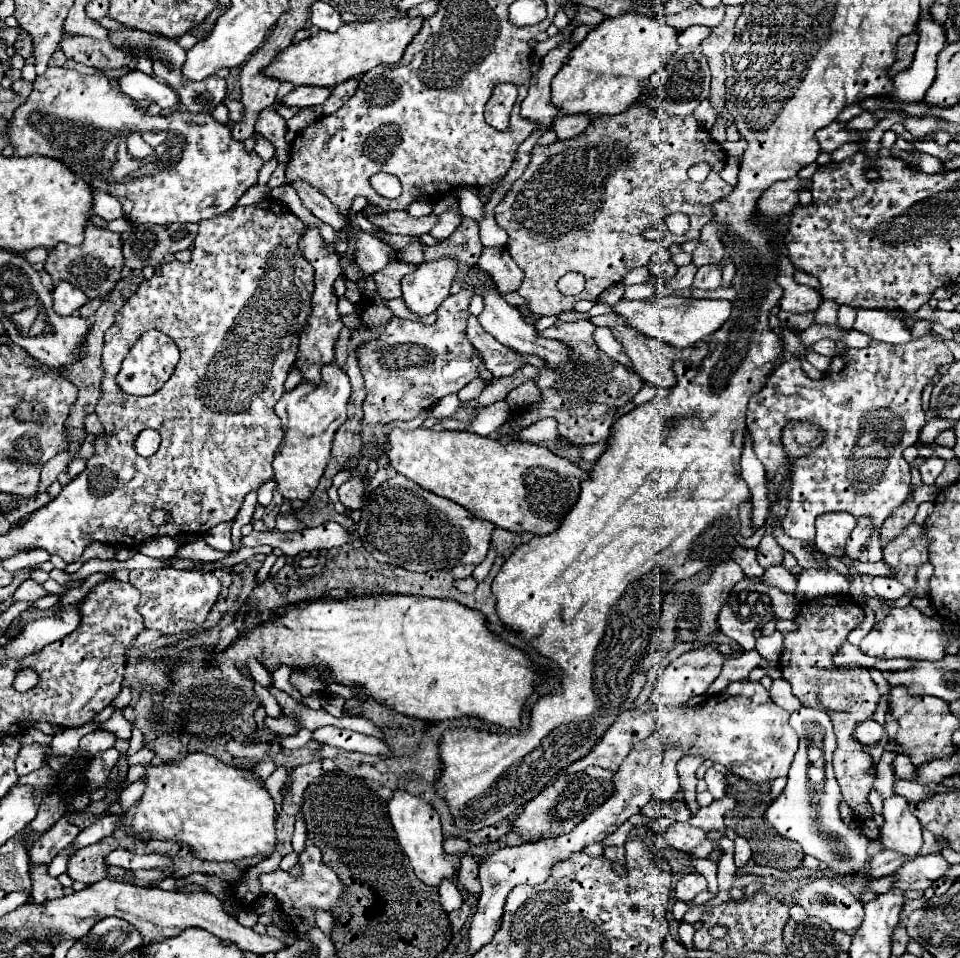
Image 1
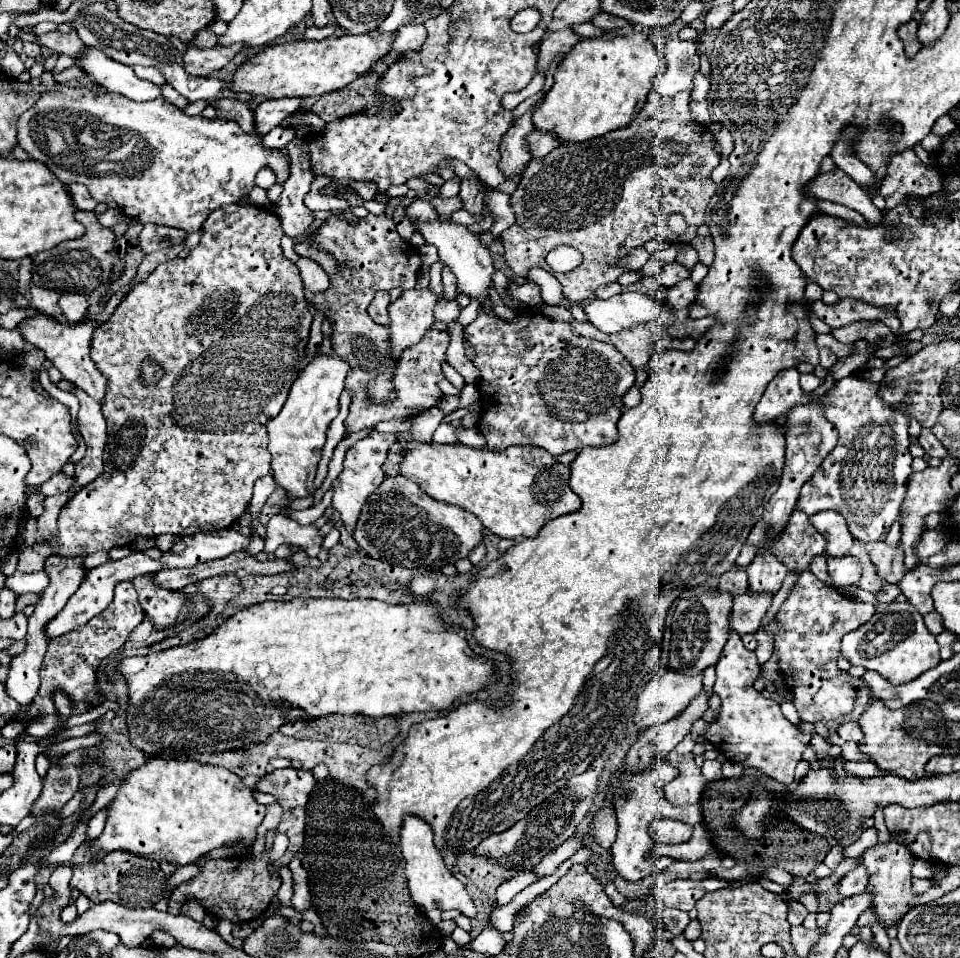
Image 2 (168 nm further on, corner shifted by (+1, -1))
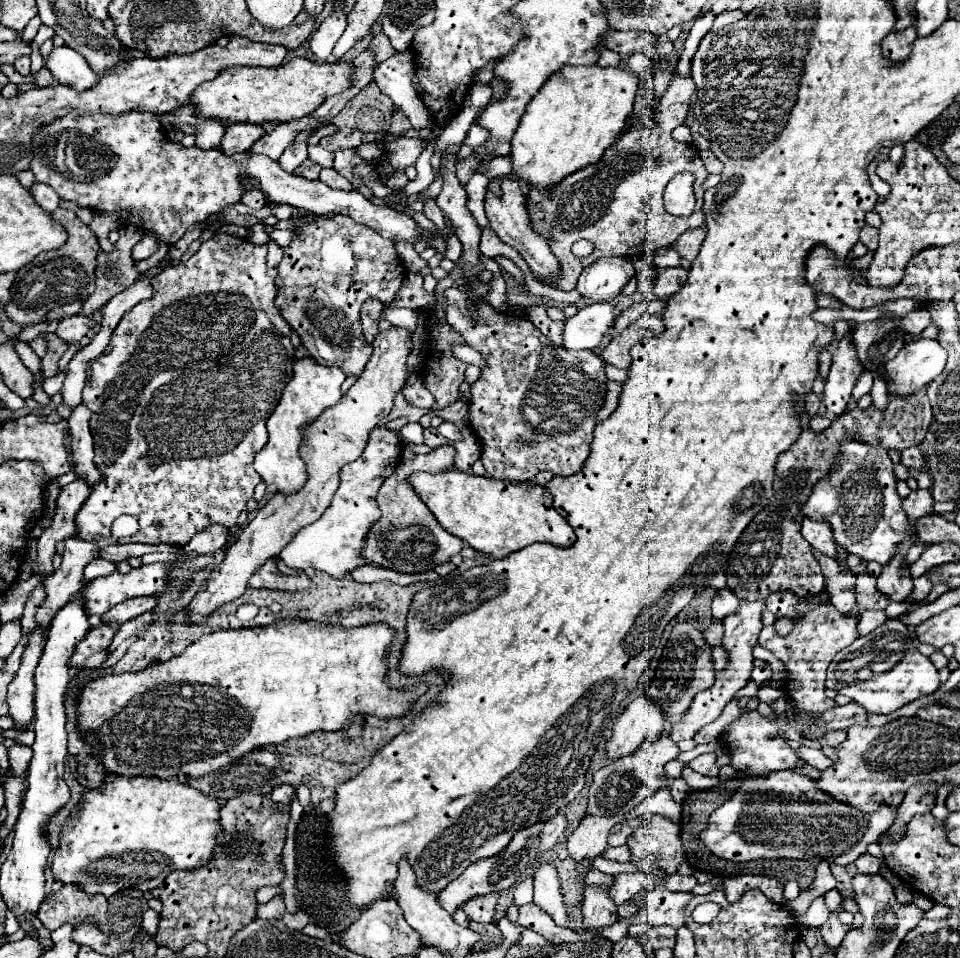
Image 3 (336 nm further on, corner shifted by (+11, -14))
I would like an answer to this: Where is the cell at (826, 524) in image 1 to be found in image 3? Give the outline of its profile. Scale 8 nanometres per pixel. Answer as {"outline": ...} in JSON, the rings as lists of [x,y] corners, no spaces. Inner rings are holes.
{"outline":[[[805,518],[801,524],[801,536],[819,552],[825,552],[827,556],[835,558],[835,542],[833,542],[833,532],[827,522],[823,520],[809,520]]]}

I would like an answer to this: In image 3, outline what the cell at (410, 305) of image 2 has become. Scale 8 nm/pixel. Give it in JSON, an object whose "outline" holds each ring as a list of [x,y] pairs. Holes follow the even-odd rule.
{"outline":[[[391,328],[375,336],[373,354],[363,374],[335,406],[321,412],[317,420],[311,422],[303,432],[299,454],[307,466],[307,482],[295,494],[277,492],[263,508],[259,508],[257,516],[241,528],[237,540],[225,550],[225,560],[213,568],[207,582],[187,606],[187,624],[205,624],[221,604],[243,596],[247,582],[257,572],[257,568],[261,568],[269,558],[277,556],[301,528],[313,524],[329,508],[333,494],[339,488],[341,468],[361,456],[369,440],[369,430],[391,412],[393,398],[401,392],[409,378],[409,338],[411,332],[403,328]]]}

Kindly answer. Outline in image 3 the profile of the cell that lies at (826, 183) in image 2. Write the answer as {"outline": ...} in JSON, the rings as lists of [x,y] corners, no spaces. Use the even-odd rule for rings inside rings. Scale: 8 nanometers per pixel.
{"outline":[[[863,226],[863,230],[861,230],[861,242],[863,242],[871,252],[875,252],[875,250],[877,250],[877,242],[879,242],[877,228],[873,228],[873,226]]]}

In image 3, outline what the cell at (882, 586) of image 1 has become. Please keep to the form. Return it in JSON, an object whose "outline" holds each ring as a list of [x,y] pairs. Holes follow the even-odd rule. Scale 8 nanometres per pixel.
{"outline":[[[865,610],[865,612],[861,612],[859,624],[857,624],[859,636],[867,636],[867,634],[873,632],[877,626],[881,626],[885,620],[887,620],[887,618],[885,618],[885,612],[883,612],[883,610]]]}

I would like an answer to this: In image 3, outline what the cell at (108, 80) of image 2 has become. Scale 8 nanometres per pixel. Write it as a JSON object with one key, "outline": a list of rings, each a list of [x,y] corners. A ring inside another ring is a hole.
{"outline":[[[53,48],[45,60],[45,68],[51,72],[57,84],[67,84],[75,90],[91,88],[97,82],[97,74],[89,68],[87,60],[73,48]]]}

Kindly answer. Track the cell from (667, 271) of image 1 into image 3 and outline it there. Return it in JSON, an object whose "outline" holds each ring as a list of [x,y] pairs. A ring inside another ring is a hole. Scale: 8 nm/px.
{"outline":[[[683,266],[659,270],[657,282],[655,282],[655,296],[661,300],[667,300],[673,292],[677,292],[677,288],[681,288],[681,284],[685,284],[685,280],[687,280],[687,270]]]}

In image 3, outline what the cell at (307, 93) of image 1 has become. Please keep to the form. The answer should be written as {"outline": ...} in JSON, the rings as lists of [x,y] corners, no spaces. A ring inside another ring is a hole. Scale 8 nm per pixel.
{"outline":[[[227,124],[223,140],[219,144],[221,152],[225,152],[227,156],[235,152],[247,152],[263,134],[265,130],[257,124]]]}

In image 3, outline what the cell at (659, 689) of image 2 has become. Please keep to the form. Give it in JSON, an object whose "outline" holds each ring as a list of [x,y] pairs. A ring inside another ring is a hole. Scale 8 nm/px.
{"outline":[[[645,696],[629,702],[625,712],[617,718],[613,736],[605,746],[607,758],[617,760],[635,752],[647,738],[647,730],[655,730],[655,736],[661,736],[663,720],[665,718],[661,716],[661,712],[657,712],[657,706],[651,700],[645,700]]]}

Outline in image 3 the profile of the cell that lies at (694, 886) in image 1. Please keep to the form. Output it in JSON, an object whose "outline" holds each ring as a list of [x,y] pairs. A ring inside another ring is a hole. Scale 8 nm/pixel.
{"outline":[[[651,890],[647,906],[635,916],[635,922],[645,922],[649,926],[671,926],[681,928],[685,924],[683,908],[693,896],[689,892],[671,890]]]}

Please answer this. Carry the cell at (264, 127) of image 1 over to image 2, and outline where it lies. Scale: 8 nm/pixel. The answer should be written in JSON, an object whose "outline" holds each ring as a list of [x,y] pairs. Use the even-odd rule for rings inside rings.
{"outline":[[[217,99],[213,103],[213,107],[217,109],[217,117],[221,119],[235,119],[239,123],[239,127],[249,133],[249,135],[257,135],[257,127],[255,127],[255,117],[253,117],[253,109],[249,107],[247,101],[239,101],[239,99]]]}

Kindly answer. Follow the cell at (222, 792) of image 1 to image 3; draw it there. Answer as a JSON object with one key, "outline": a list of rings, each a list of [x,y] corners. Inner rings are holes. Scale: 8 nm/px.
{"outline":[[[107,776],[107,780],[93,790],[85,790],[77,802],[77,810],[59,830],[59,846],[51,860],[53,880],[61,884],[79,884],[85,894],[113,896],[119,890],[135,888],[151,892],[157,888],[167,874],[173,870],[195,870],[211,860],[217,844],[215,836],[221,832],[219,826],[221,804],[215,798],[205,798],[189,784],[181,784],[177,778],[125,778]]]}

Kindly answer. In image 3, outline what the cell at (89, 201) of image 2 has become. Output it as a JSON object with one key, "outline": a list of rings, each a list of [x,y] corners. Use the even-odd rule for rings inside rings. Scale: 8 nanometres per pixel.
{"outline":[[[35,182],[35,184],[29,188],[29,192],[33,194],[35,202],[37,202],[45,212],[53,212],[53,210],[59,206],[59,202],[61,202],[61,198],[59,198],[59,196],[53,192],[53,188],[49,188],[47,184]]]}

